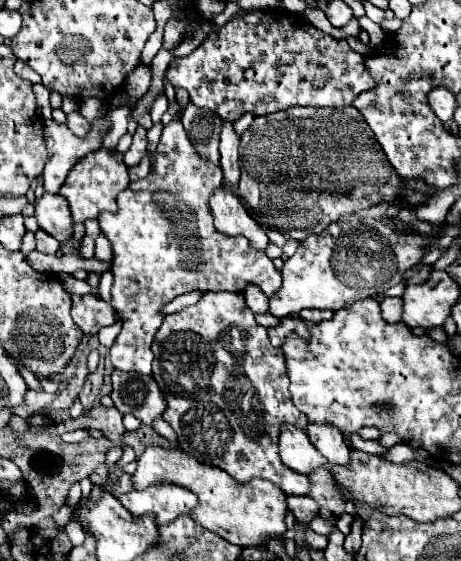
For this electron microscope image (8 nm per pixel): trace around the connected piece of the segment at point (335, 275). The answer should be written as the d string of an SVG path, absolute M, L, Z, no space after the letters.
M375 206L365 212L341 216L339 222L303 240L297 252L283 266L283 284L269 300L273 316L299 314L303 308L339 310L349 302L377 298L403 280L403 274L417 264L425 250L421 234L397 234L391 224L395 208Z

